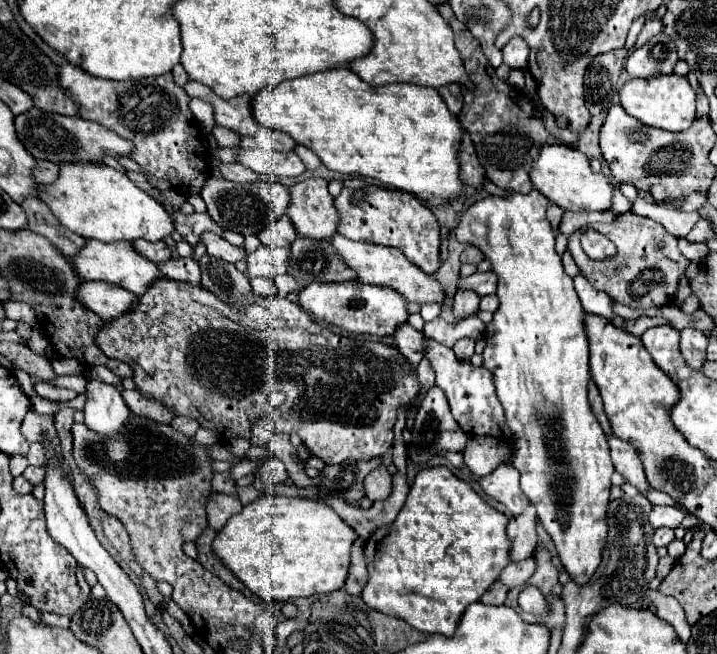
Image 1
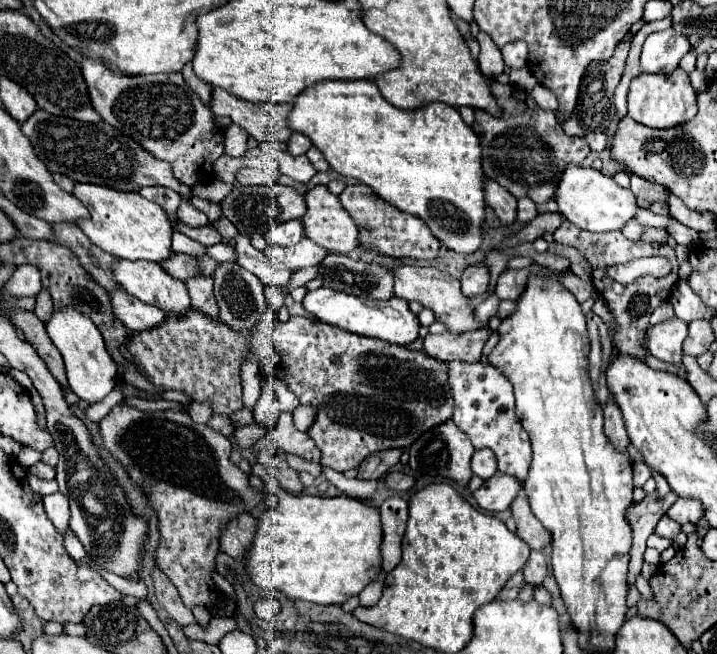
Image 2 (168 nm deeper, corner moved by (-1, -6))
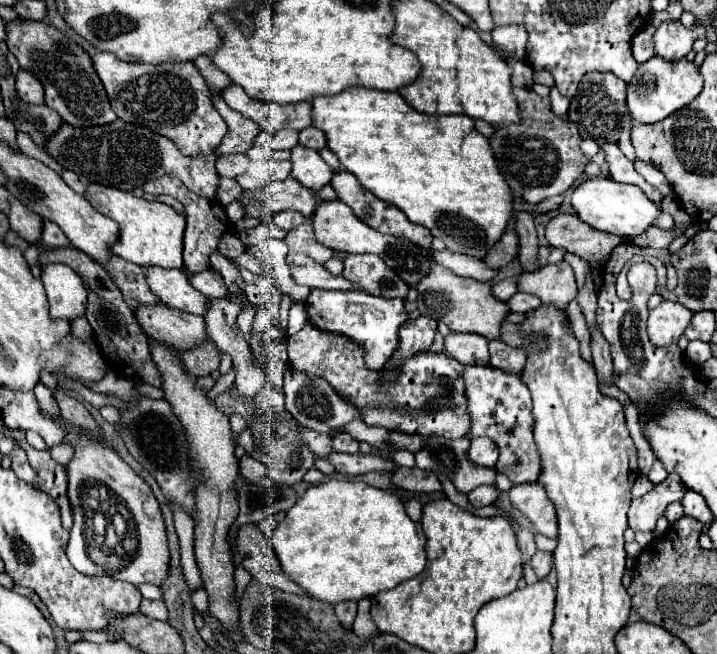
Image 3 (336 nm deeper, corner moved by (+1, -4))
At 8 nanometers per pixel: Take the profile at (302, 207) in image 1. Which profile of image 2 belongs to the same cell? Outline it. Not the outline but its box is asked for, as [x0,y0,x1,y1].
[303,185,359,253]

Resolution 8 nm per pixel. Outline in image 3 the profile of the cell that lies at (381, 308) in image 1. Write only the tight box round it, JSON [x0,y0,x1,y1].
[305,289,407,371]

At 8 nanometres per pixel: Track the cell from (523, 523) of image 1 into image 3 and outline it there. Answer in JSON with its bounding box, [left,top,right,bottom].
[509,483,557,537]

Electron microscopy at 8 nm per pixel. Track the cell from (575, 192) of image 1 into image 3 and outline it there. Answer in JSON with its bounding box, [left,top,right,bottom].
[571,179,659,237]

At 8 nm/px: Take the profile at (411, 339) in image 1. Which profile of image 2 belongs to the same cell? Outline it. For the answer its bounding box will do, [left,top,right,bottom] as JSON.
[423,327,491,363]

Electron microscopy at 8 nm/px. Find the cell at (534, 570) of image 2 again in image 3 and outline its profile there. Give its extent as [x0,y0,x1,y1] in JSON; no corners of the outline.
[533,551,553,579]

